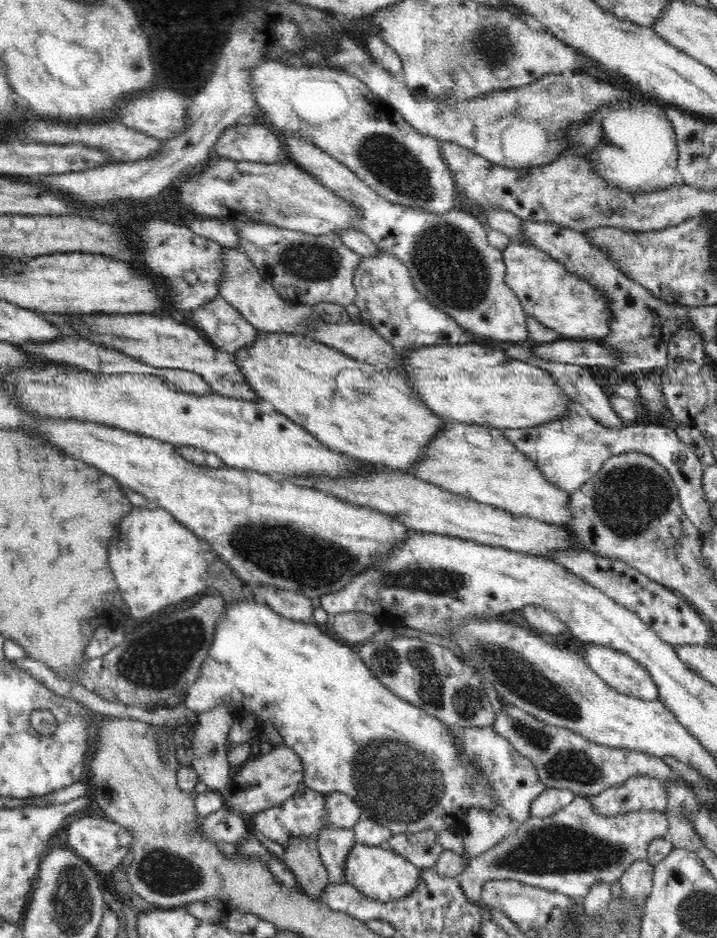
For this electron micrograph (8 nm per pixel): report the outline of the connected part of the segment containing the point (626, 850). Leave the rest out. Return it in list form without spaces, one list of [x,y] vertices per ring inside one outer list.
[[[576,795],[574,801],[552,816],[530,817],[519,826],[515,833],[510,833],[505,842],[500,841],[490,850],[470,857],[458,878],[468,901],[481,903],[482,886],[488,880],[516,880],[536,888],[565,894],[581,902],[596,882],[605,882],[610,885],[618,882],[628,867],[632,866],[632,862],[647,858],[647,850],[652,841],[668,835],[669,822],[664,811],[636,810],[636,812],[624,812],[616,816],[598,816],[592,810],[592,798],[594,797]]]

